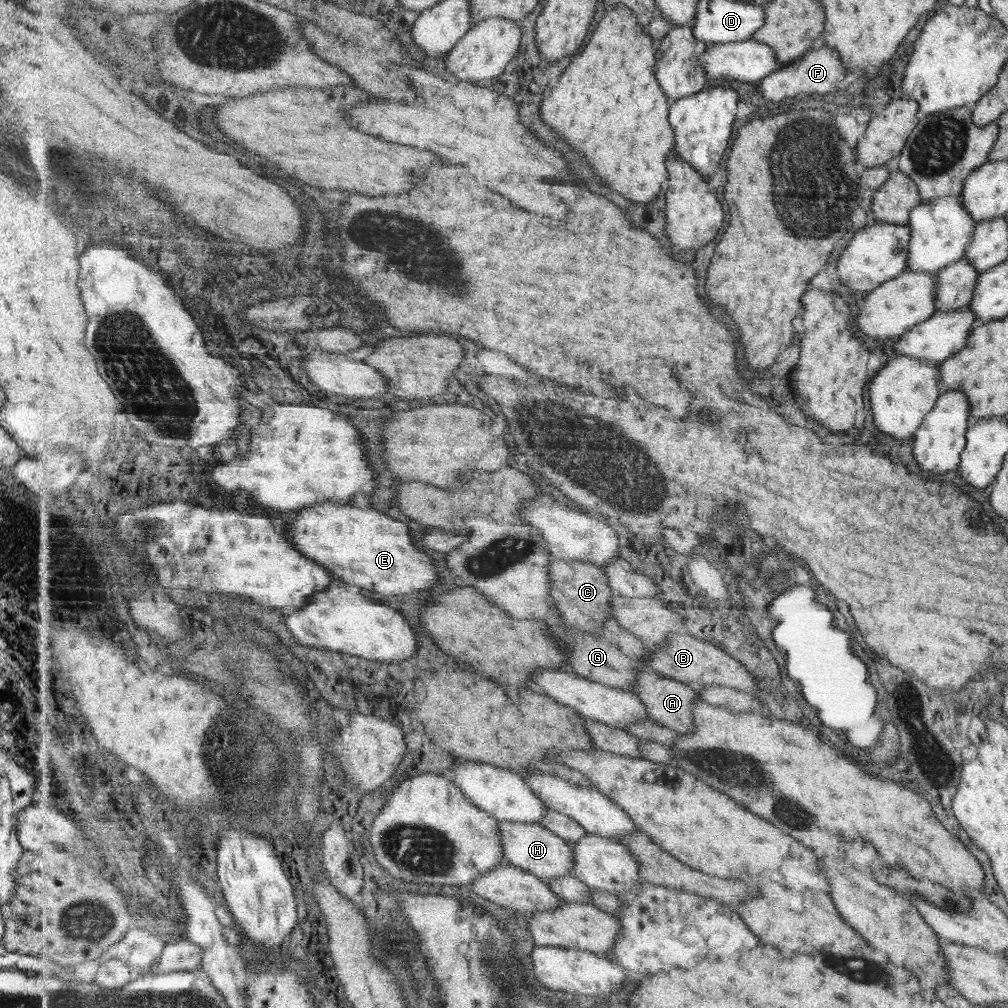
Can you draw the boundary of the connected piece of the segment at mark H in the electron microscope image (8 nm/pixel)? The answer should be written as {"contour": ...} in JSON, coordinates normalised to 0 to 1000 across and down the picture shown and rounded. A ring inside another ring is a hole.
{"contour":[[[496,814],[496,817],[498,818],[499,843],[503,849],[502,854],[507,858],[518,861],[543,875],[568,868],[570,841],[566,835],[541,821],[537,815]]]}

